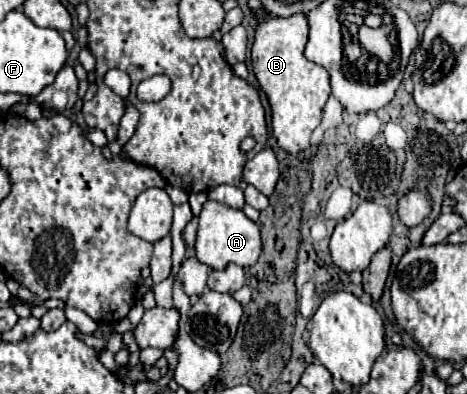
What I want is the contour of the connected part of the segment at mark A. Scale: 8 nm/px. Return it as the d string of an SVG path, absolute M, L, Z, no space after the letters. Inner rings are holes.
M208 199L208 203L204 203L198 219L200 219L200 225L198 225L198 235L196 235L196 243L194 243L194 253L200 263L208 265L214 271L222 271L230 263L236 263L240 267L250 267L258 261L258 257L262 253L260 229L242 211L224 207L222 203Z

